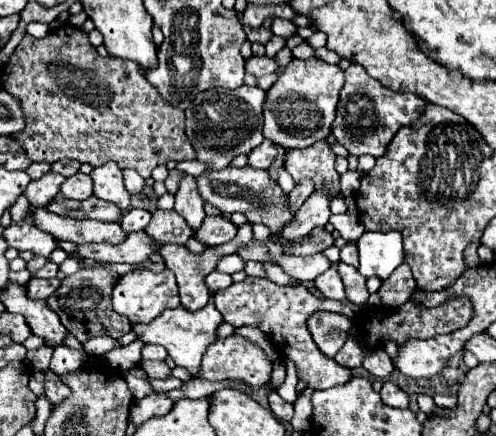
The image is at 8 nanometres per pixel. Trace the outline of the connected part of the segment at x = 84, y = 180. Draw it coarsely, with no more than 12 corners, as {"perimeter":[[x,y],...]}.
{"perimeter":[[75,173],[61,185],[67,199],[93,195],[91,177]]}

